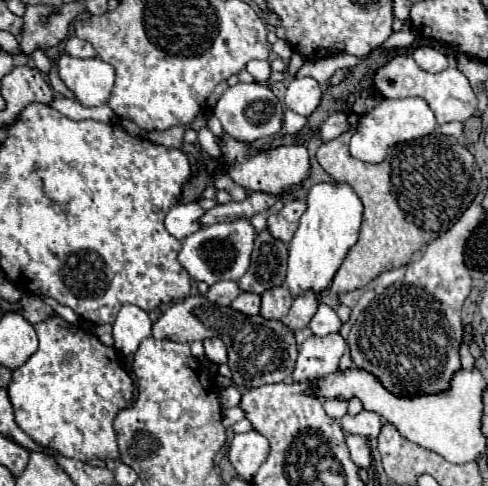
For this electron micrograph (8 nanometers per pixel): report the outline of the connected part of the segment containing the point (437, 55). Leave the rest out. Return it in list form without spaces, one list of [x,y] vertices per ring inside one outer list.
[[[418,47],[412,57],[424,71],[430,71],[430,73],[440,73],[450,65],[448,57],[432,47]]]

